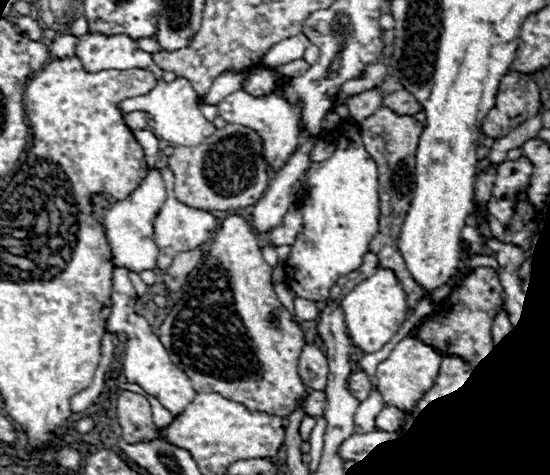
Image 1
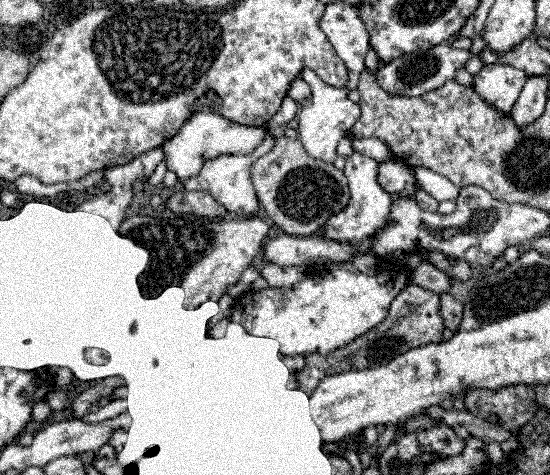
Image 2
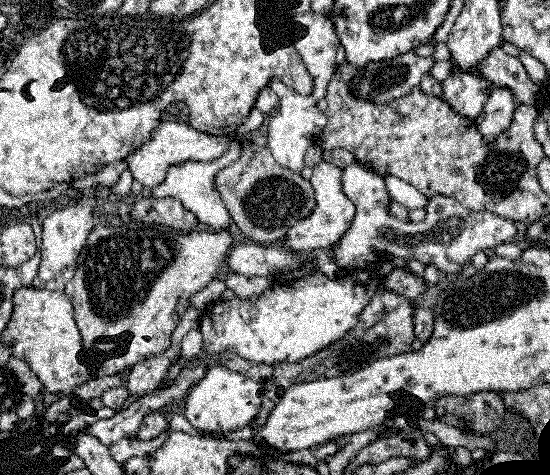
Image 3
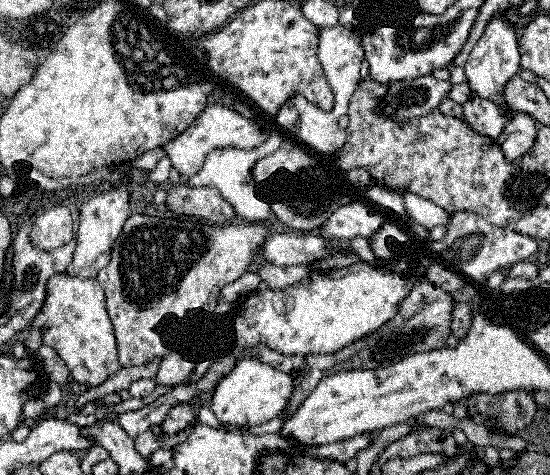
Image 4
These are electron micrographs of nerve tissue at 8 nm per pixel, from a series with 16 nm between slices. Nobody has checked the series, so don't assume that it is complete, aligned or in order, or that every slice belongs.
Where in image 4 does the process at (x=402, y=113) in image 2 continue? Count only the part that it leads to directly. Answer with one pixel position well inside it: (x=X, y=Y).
(x=439, y=156)

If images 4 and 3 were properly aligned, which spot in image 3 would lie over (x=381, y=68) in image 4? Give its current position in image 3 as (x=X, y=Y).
(x=359, y=50)

